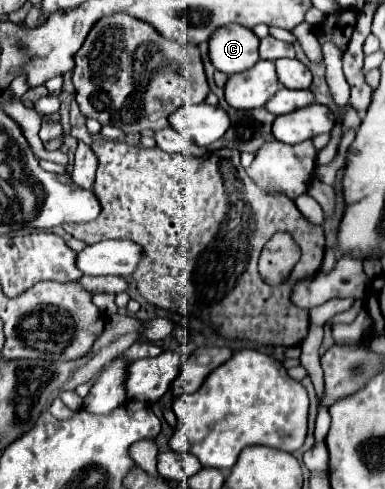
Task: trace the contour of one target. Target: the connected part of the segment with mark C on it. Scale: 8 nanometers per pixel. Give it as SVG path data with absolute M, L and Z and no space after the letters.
M243 26L215 30L209 40L209 58L213 66L227 76L245 72L259 60L259 38Z

